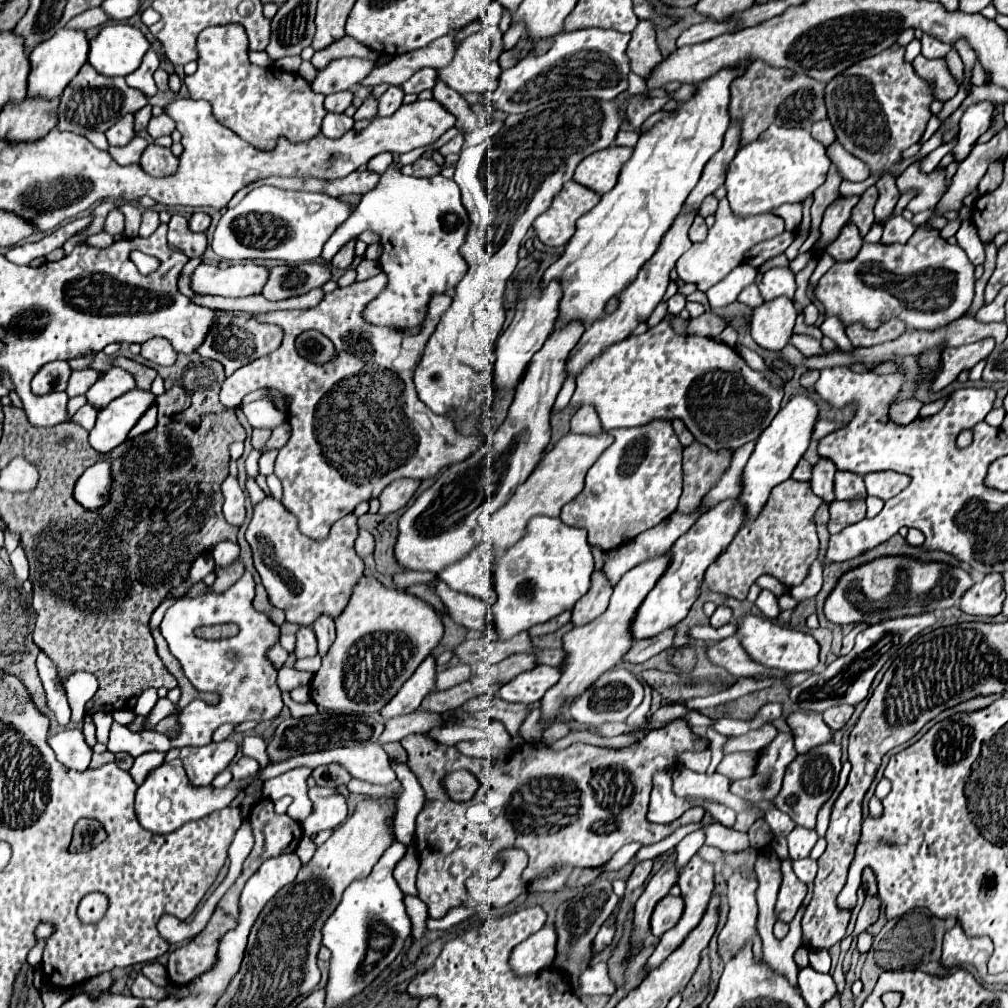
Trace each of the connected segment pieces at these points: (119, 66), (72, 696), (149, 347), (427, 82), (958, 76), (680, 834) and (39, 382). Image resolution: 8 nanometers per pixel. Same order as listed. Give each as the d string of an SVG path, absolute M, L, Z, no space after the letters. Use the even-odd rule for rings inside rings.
M110 23L100 27L98 35L90 41L90 55L88 63L102 75L106 77L118 77L118 75L128 75L134 69L138 69L144 53L150 49L148 39L142 35L140 29L126 25L126 23Z
M80 671L80 673L74 673L68 677L66 695L68 695L70 709L72 709L72 723L82 723L84 705L96 693L96 689L98 689L96 677L92 677L90 673Z
M152 337L146 343L142 343L140 355L144 359L158 363L158 365L172 365L176 361L176 353L174 353L172 345L166 339L160 339L160 337Z
M426 67L426 69L420 69L416 75L412 75L402 85L402 89L406 93L418 93L418 91L424 91L424 89L432 89L434 83L436 83L436 71L432 67Z
M952 49L952 51L948 53L946 63L948 63L950 71L954 73L954 78L956 79L958 86L962 85L962 81L964 81L964 65L962 65L962 59L960 59L960 55L958 55L956 49Z
M702 819L697 823L690 823L688 825L682 826L677 829L670 837L666 839L649 845L649 846L642 846L640 850L636 853L633 857L633 862L640 862L646 859L654 860L659 855L664 854L665 852L669 851L670 849L677 846L677 844L688 834L695 830L699 830L702 827Z
M52 361L42 365L42 369L32 379L32 391L36 395L44 395L50 391L64 391L70 377L70 367L66 361Z

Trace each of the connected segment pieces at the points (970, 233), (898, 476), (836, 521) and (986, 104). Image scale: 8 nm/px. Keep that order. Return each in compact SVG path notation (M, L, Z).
M970 219L962 221L962 225L960 225L958 233L956 233L956 239L958 239L956 243L966 251L968 259L974 265L984 263L984 245L982 245L982 241L978 237L978 231L976 231L976 227L974 227L974 223Z
M876 471L876 473L864 475L864 483L866 483L868 495L888 501L890 497L898 495L910 485L910 477L904 473L896 473L896 471Z
M834 499L830 505L830 523L828 531L838 533L844 527L858 523L866 517L866 499L852 499L852 501L838 501Z
M980 101L966 109L964 117L960 119L958 145L952 149L952 153L956 155L956 161L966 159L966 155L972 151L972 145L976 143L976 139L988 131L988 127L992 123L992 113L994 113L992 101Z

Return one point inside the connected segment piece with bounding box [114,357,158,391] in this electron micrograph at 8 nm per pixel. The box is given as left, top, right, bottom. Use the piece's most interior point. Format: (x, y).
(144, 375)

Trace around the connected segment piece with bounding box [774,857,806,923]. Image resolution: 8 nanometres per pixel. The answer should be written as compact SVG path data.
M790 857L780 859L780 867L782 867L782 887L780 887L780 893L778 893L774 913L776 913L778 921L790 923L792 917L796 915L796 909L800 907L800 903L806 897L806 885L796 877Z

